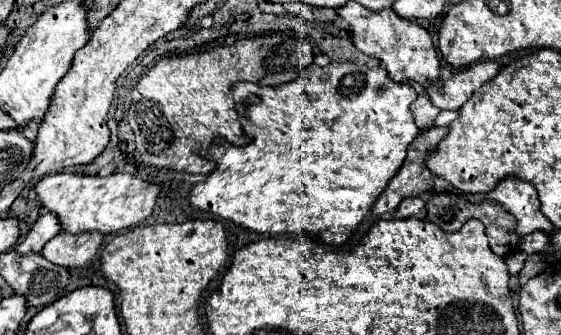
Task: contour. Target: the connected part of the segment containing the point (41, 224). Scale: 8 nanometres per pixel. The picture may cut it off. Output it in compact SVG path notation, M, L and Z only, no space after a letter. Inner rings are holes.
M42 213L42 215L30 225L30 231L28 231L28 235L24 237L24 241L16 245L16 251L18 251L20 255L30 253L30 251L40 253L42 247L44 247L54 235L58 235L58 233L60 233L60 223L56 221L56 215L52 215L52 213Z

